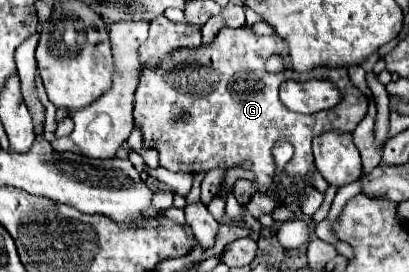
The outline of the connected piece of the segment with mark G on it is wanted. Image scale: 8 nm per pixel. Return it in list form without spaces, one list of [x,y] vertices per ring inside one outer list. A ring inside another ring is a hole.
[[[247,26],[241,28],[221,28],[213,44],[209,46],[199,46],[195,50],[177,50],[171,58],[165,58],[163,62],[155,62],[155,66],[145,66],[141,72],[141,80],[135,92],[135,124],[141,126],[143,130],[143,146],[147,142],[155,142],[155,148],[159,150],[159,166],[173,170],[173,172],[209,172],[209,170],[229,170],[235,166],[241,166],[243,162],[249,162],[249,170],[255,174],[253,184],[257,186],[257,194],[271,194],[277,202],[285,202],[285,198],[291,194],[297,204],[301,204],[301,188],[299,180],[303,180],[303,186],[313,186],[311,184],[311,174],[315,168],[313,154],[311,154],[311,140],[323,132],[353,132],[357,124],[365,118],[367,114],[367,98],[361,94],[359,88],[353,86],[353,82],[347,76],[347,70],[335,70],[331,74],[331,82],[339,88],[341,92],[341,102],[333,108],[315,112],[315,114],[295,114],[287,110],[281,100],[279,100],[279,86],[285,80],[299,80],[305,82],[313,78],[315,74],[295,74],[289,68],[289,58],[287,58],[287,44],[279,36],[255,36],[249,32]],[[279,54],[285,62],[283,72],[267,72],[265,62],[273,56]],[[173,110],[187,110],[189,120],[187,122],[173,122]],[[279,142],[291,142],[295,148],[295,154],[291,162],[285,164],[285,174],[291,180],[291,190],[281,182],[275,182],[277,168],[275,168],[275,158],[273,158],[273,146]]]

